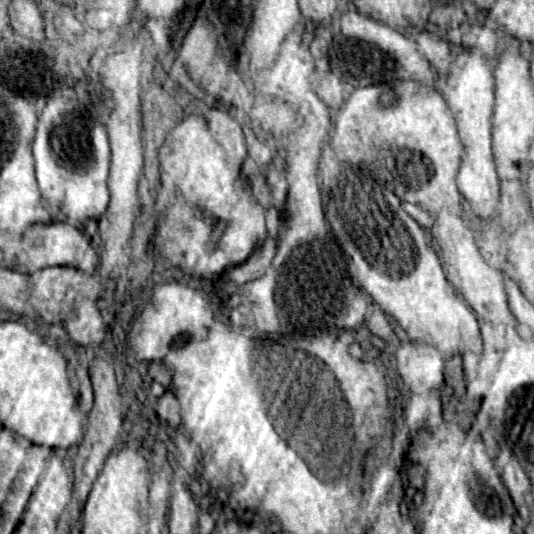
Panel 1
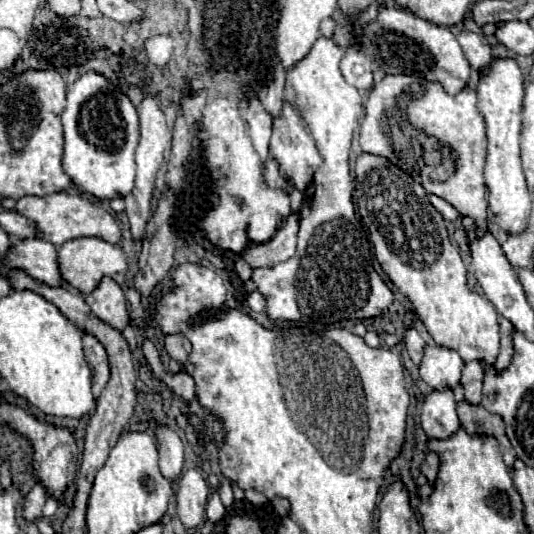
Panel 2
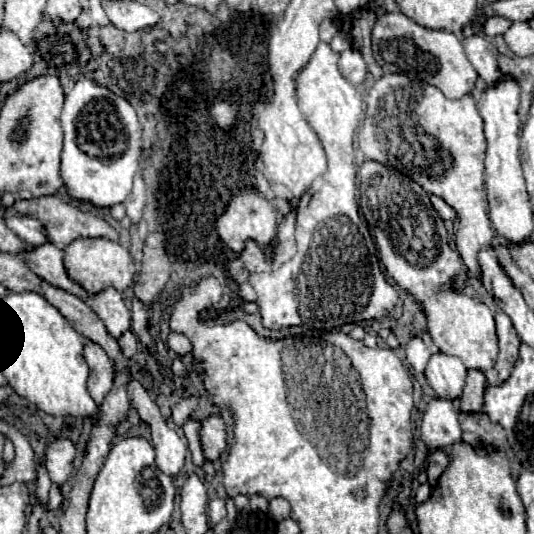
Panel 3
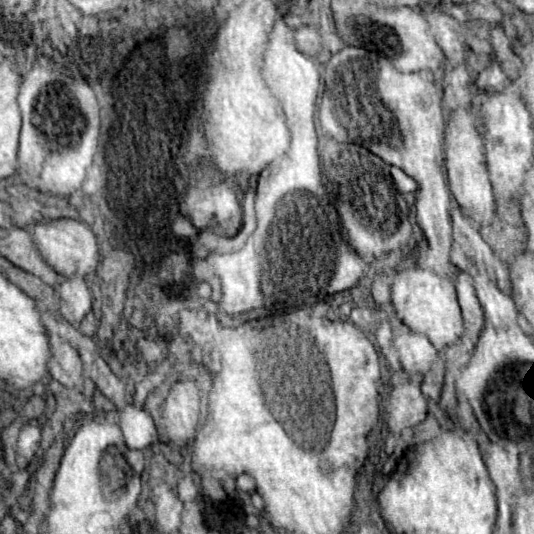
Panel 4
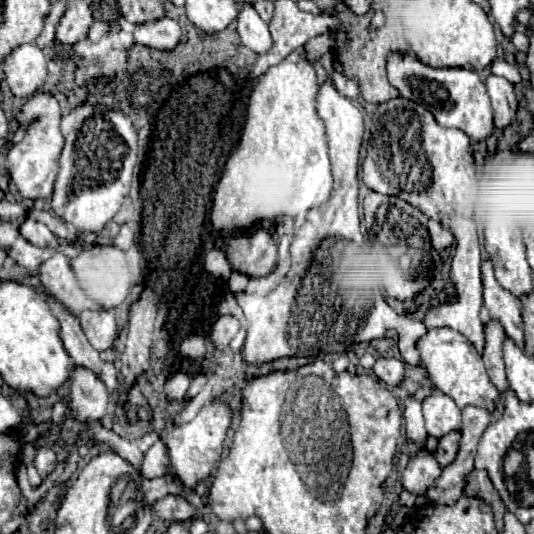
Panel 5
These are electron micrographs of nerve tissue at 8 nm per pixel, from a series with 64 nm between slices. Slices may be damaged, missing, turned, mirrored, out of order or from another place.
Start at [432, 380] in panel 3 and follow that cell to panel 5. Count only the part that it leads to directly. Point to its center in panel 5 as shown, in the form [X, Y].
[442, 415]

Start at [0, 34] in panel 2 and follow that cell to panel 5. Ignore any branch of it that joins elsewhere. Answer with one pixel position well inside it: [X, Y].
[26, 71]

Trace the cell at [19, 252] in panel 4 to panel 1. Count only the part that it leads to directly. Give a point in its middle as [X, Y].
[2, 288]

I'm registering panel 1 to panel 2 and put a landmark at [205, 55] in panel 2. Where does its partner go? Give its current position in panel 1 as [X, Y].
[172, 78]

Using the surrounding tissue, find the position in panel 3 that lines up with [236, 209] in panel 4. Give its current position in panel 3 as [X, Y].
[275, 234]

